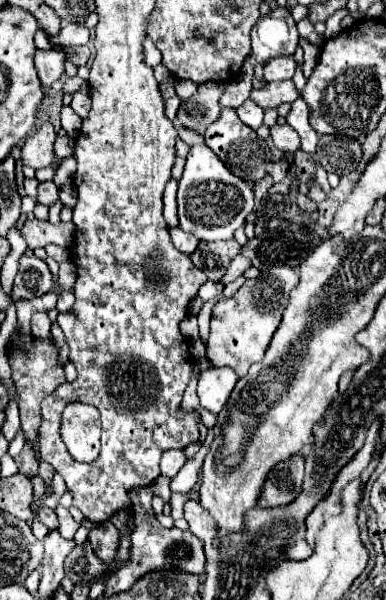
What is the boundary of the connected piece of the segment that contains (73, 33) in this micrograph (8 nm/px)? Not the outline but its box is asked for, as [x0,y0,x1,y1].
[49,23,89,49]

